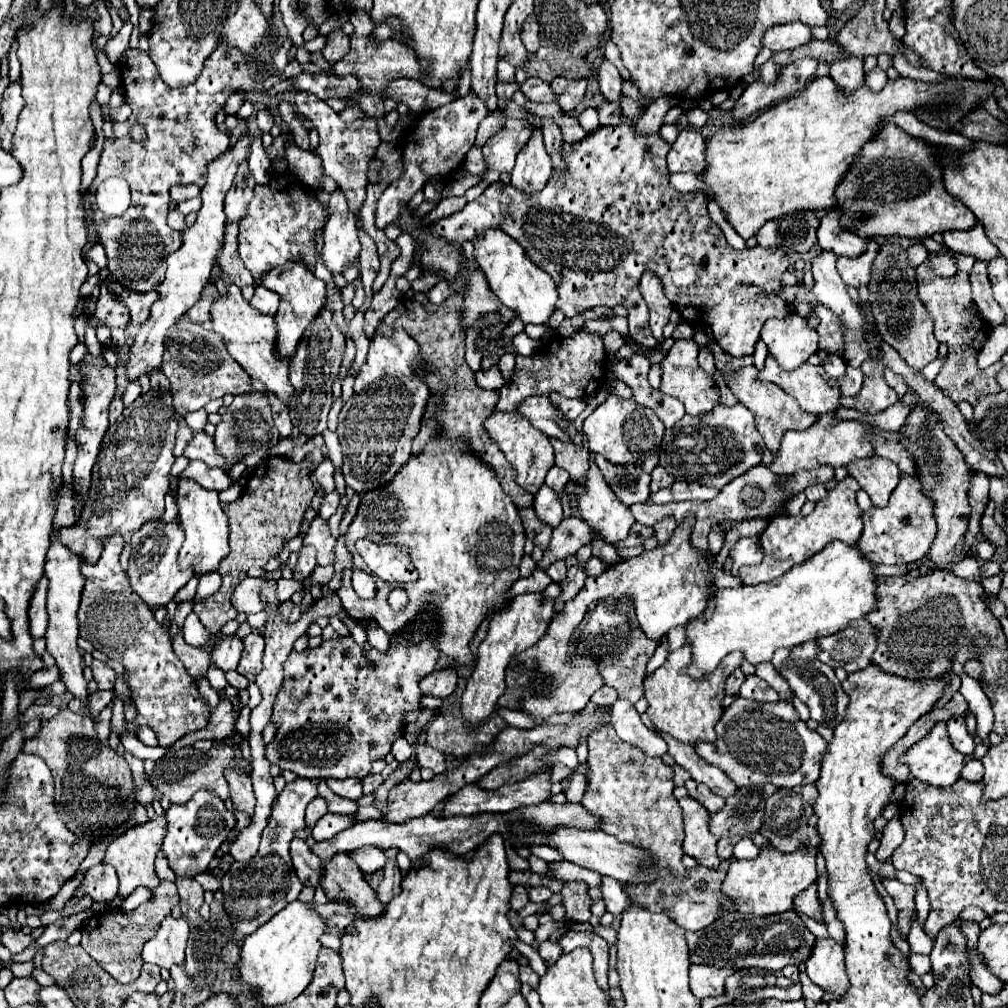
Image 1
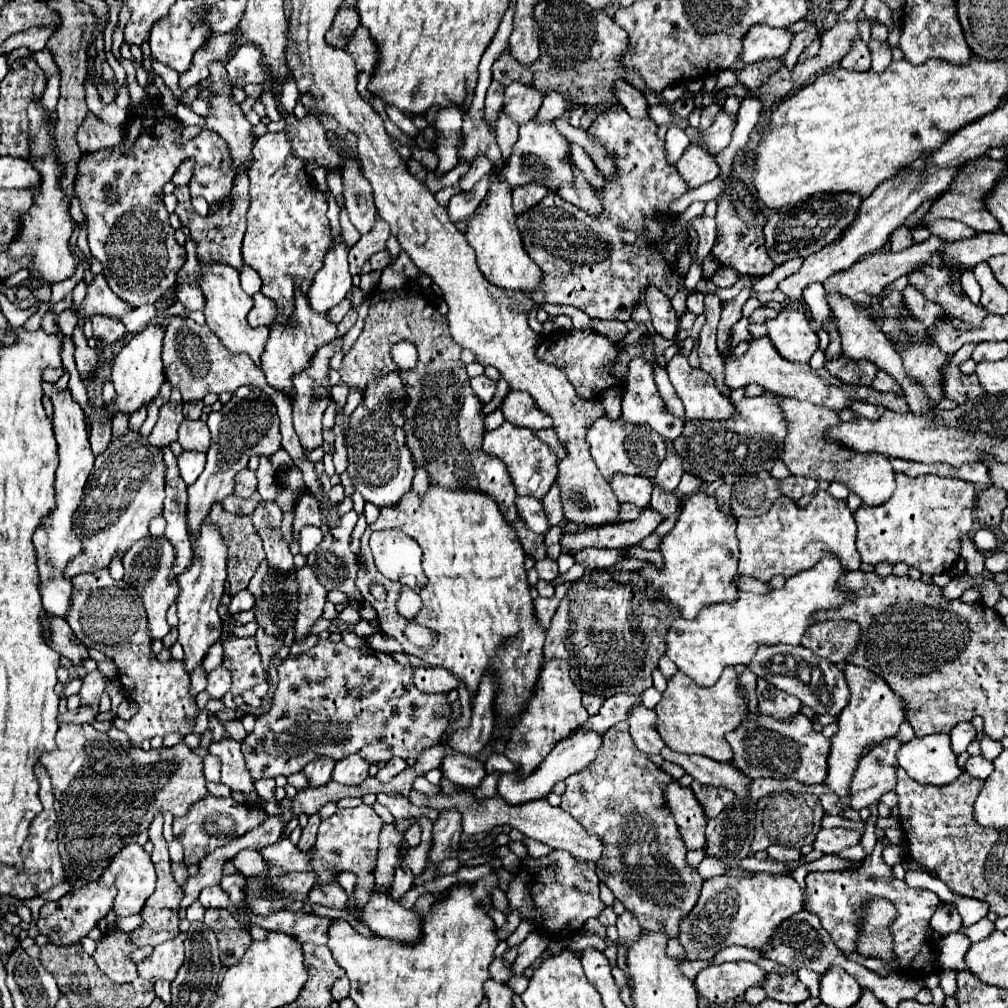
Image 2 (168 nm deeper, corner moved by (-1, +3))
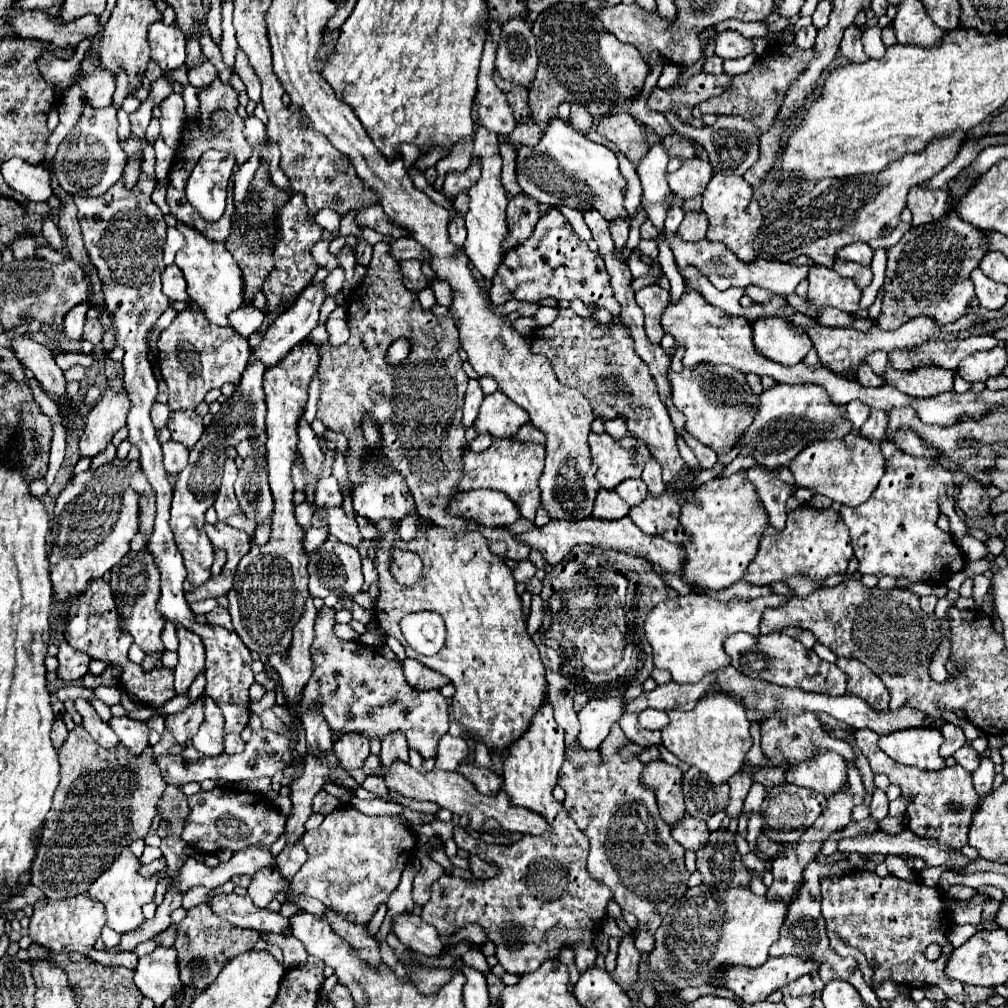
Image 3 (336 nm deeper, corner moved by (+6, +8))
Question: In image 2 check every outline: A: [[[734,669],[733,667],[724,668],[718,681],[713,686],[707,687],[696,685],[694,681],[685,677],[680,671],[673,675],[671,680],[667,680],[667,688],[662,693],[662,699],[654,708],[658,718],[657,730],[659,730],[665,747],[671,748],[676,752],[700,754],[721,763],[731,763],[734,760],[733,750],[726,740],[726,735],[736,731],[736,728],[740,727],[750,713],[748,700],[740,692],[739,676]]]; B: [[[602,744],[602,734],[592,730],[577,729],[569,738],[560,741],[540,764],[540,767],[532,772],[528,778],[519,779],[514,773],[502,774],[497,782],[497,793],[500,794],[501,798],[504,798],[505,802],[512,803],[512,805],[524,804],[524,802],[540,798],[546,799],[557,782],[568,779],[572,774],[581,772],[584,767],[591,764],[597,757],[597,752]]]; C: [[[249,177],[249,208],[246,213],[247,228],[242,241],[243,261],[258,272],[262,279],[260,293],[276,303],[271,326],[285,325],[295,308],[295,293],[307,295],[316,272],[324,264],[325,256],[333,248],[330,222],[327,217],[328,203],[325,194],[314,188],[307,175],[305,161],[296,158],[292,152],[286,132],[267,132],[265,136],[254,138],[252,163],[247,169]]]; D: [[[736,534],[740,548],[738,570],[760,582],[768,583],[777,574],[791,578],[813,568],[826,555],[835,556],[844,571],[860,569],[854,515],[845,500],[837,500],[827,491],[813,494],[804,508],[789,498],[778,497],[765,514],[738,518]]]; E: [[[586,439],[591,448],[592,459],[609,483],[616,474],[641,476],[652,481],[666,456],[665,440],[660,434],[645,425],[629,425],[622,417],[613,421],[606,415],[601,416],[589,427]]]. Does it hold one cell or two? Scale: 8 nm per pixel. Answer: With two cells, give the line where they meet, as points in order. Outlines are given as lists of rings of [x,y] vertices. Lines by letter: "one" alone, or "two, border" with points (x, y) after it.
A: one
B: one
C: one
D: one
E: one

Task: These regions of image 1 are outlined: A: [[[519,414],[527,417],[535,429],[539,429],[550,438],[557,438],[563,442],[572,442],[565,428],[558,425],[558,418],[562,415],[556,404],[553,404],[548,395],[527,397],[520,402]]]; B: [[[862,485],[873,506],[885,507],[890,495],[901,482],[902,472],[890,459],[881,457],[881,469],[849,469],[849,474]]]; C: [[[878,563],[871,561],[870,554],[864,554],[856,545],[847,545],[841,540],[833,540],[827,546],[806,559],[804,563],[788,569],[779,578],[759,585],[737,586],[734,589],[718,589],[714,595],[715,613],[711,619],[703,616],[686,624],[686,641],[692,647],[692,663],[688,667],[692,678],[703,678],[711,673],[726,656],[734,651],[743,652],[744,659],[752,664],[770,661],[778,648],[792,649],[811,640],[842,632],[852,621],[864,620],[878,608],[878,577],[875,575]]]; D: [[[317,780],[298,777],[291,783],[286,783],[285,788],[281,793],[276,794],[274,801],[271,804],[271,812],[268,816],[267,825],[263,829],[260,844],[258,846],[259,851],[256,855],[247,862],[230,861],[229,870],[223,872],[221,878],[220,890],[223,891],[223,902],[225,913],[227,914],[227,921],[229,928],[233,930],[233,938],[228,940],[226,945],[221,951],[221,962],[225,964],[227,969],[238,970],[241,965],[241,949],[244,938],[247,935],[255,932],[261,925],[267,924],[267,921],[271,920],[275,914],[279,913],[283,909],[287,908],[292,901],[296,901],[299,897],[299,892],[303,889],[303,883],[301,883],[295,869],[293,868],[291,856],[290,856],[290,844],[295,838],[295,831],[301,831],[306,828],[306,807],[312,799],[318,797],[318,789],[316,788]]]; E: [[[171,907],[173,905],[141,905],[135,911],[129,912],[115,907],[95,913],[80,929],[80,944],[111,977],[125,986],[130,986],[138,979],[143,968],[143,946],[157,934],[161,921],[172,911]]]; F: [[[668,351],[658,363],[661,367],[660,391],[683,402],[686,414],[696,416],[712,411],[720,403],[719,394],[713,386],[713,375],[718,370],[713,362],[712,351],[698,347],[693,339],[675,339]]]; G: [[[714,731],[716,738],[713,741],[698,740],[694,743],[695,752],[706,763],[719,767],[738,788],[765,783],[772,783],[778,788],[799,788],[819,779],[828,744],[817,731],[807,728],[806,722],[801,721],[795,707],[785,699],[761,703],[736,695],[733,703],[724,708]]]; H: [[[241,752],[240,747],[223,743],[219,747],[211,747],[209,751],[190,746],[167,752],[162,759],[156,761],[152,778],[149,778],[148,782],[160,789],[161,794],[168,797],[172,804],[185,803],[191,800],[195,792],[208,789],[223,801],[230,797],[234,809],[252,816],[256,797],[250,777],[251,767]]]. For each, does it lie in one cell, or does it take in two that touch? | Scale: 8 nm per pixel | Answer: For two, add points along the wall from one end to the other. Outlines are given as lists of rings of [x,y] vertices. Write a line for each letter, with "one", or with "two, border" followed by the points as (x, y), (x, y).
A: one
B: one
C: one
D: one
E: one
F: two, border (700, 348), (696, 356), (697, 364), (712, 378)
G: one
H: two, border (249, 775), (238, 767), (231, 767), (225, 773), (230, 796)

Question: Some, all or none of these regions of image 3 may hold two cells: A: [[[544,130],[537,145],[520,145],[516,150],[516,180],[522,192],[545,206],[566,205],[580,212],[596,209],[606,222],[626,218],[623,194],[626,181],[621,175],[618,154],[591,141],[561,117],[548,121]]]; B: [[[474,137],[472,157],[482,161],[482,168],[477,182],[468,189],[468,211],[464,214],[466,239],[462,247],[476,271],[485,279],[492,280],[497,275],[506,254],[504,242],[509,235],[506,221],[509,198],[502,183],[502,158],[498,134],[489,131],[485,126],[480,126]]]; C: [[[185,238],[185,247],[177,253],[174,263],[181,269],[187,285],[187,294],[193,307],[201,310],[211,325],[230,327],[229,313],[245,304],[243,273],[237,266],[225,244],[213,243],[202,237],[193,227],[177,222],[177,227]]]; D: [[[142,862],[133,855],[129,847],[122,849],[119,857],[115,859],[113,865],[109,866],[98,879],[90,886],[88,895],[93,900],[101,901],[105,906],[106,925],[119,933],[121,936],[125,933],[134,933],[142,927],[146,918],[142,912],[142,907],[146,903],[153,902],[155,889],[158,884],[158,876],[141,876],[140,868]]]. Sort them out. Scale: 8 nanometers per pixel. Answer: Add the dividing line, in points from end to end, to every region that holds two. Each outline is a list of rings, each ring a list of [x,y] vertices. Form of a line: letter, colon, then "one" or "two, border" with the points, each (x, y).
A: one
B: one
C: one
D: one

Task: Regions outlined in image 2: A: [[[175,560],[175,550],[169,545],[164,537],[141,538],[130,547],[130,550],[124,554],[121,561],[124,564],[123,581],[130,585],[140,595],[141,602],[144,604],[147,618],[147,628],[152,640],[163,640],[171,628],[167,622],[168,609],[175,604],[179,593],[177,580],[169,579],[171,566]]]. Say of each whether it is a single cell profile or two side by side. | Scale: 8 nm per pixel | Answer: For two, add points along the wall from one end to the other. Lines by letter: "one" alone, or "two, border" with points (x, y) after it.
A: one

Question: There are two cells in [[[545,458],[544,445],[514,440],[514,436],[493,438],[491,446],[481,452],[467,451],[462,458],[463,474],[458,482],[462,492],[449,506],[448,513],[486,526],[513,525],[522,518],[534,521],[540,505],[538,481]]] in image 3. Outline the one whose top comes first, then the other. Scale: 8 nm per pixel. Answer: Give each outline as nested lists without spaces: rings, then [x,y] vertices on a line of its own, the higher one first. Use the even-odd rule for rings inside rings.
[[[514,436],[493,438],[488,449],[481,452],[467,451],[462,458],[462,478],[458,489],[462,492],[478,489],[494,489],[503,492],[510,501],[517,504],[518,512],[525,520],[534,521],[541,490],[538,481],[545,467],[546,450],[544,445],[534,442],[514,440]]]
[[[494,489],[461,492],[448,513],[486,526],[508,526],[522,519],[517,504]]]

